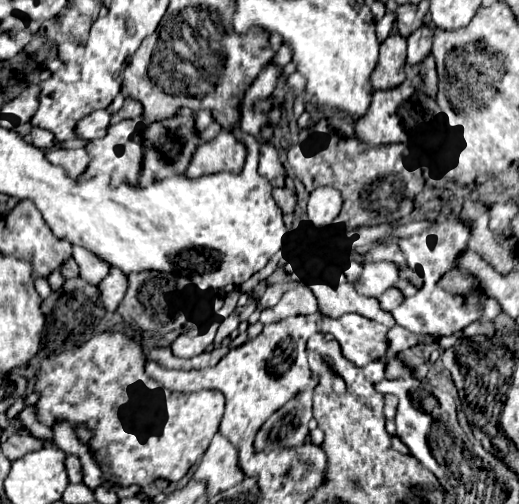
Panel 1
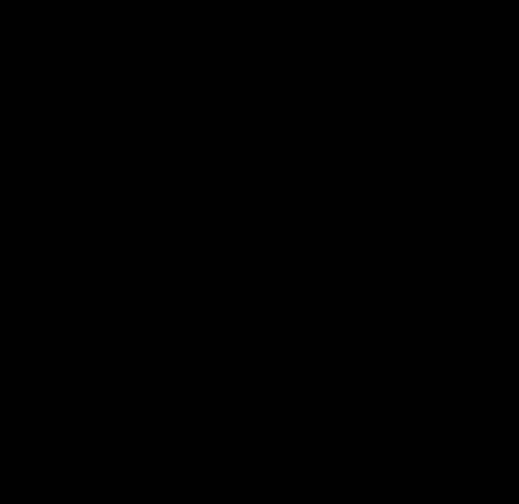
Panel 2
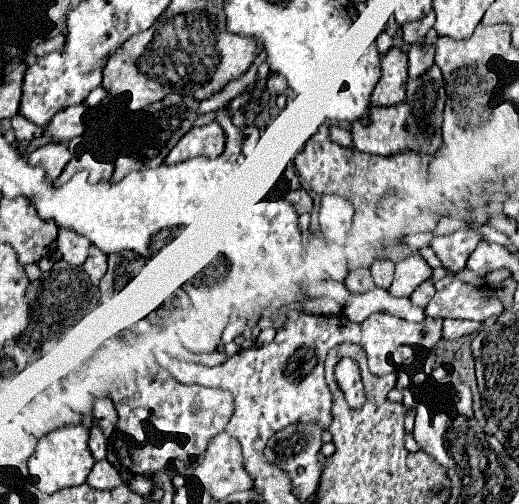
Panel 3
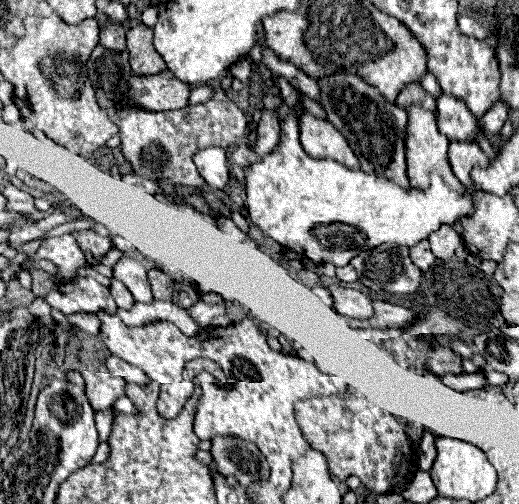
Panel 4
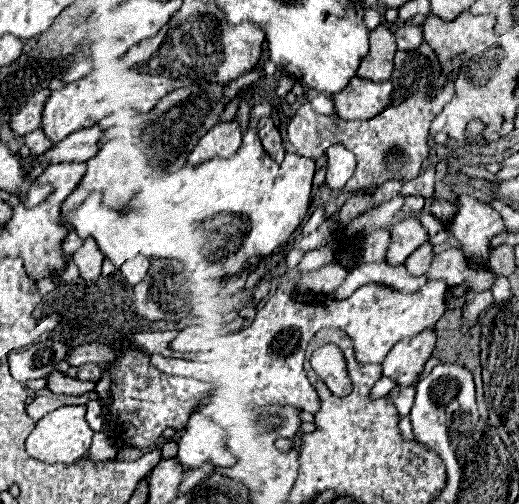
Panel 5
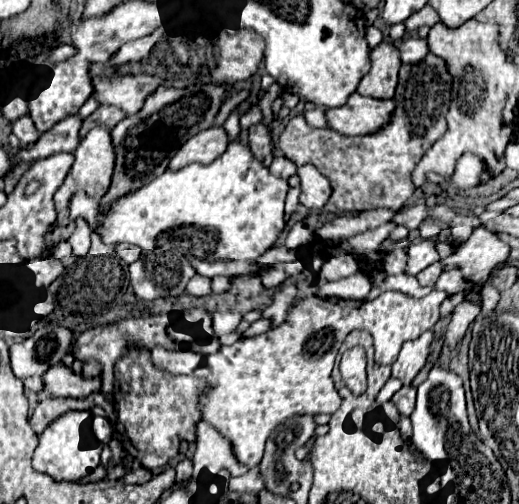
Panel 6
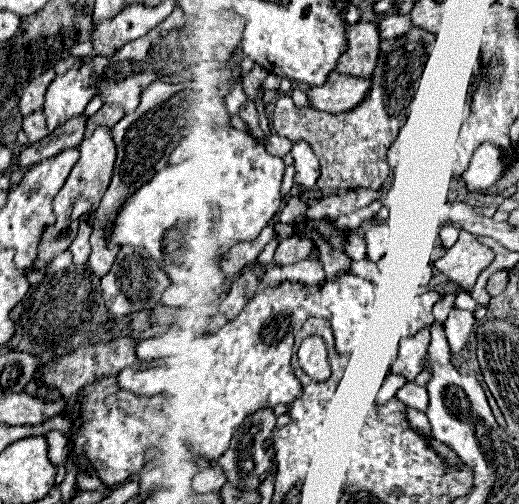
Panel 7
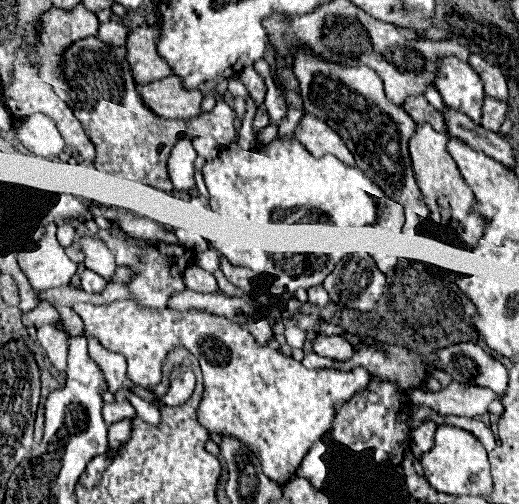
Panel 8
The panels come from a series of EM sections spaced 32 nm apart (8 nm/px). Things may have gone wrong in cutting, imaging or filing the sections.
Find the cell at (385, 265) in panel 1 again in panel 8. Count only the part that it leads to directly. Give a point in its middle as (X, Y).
(96, 259)

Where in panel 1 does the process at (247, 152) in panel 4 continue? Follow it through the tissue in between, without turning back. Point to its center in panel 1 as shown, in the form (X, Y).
(286, 200)

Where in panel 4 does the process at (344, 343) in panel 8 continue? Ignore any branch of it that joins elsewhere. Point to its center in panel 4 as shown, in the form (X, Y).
(350, 302)

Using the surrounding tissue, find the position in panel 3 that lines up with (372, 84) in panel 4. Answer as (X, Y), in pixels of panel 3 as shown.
(151, 98)

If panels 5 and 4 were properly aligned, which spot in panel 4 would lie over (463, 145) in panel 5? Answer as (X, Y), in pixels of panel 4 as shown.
(88, 152)

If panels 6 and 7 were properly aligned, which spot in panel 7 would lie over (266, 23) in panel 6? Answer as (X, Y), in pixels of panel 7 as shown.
(244, 4)

